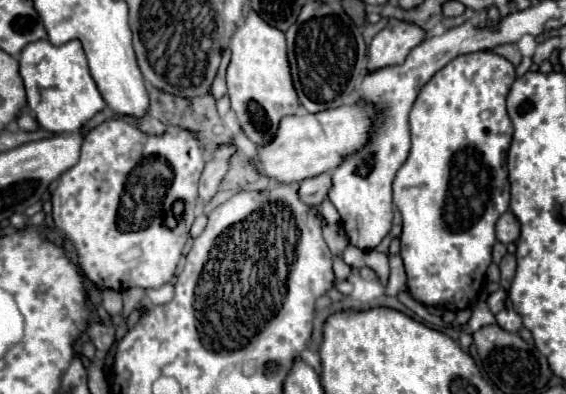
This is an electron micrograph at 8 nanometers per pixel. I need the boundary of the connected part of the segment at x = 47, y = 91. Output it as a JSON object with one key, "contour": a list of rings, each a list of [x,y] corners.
{"contour":[[[49,40],[31,42],[23,48],[19,64],[27,90],[27,106],[35,112],[43,130],[53,134],[79,132],[83,124],[107,108],[89,74],[87,58],[79,40],[71,40],[63,46],[53,46]]]}

